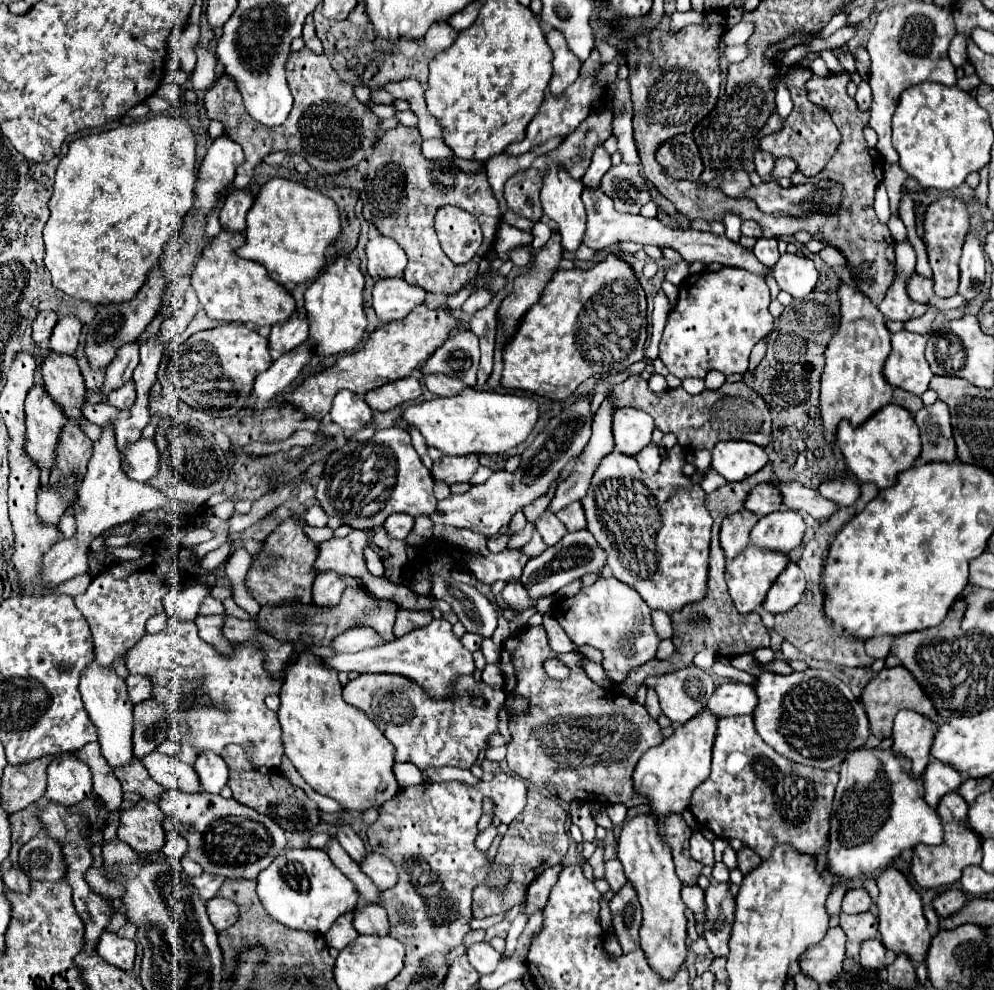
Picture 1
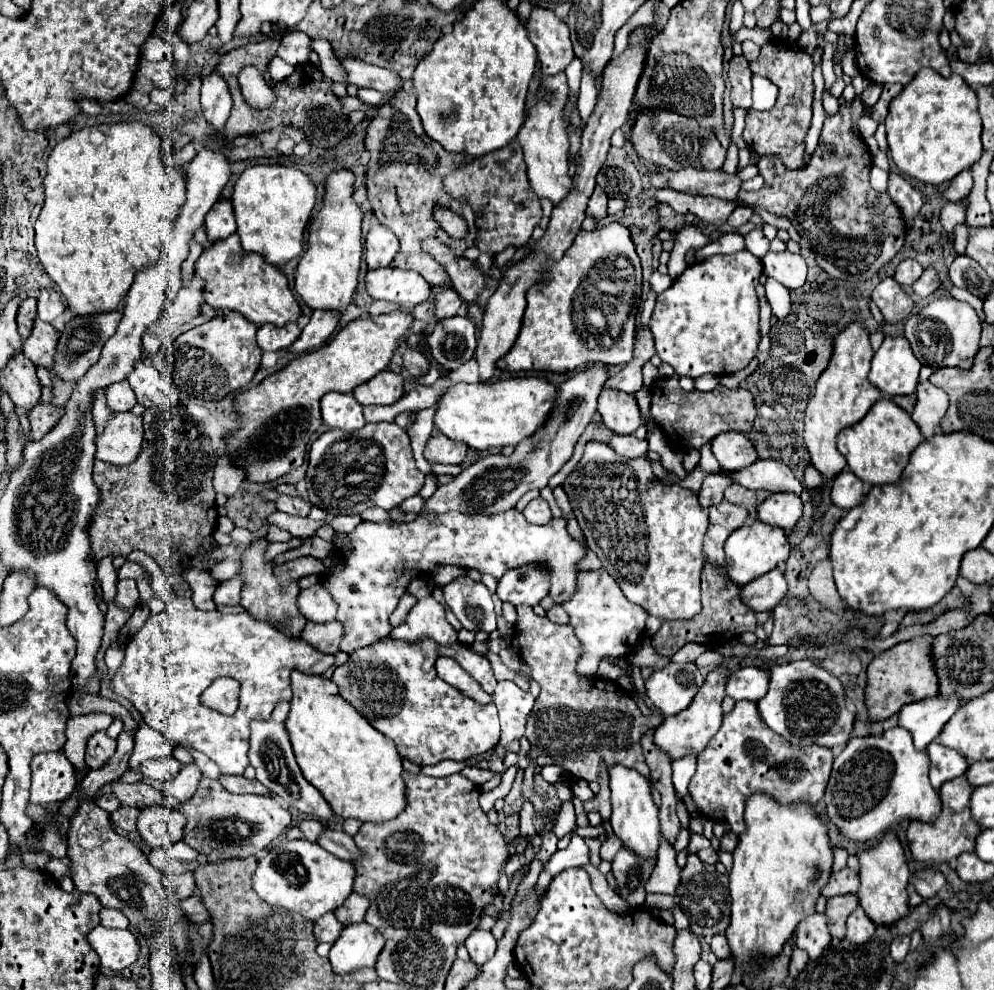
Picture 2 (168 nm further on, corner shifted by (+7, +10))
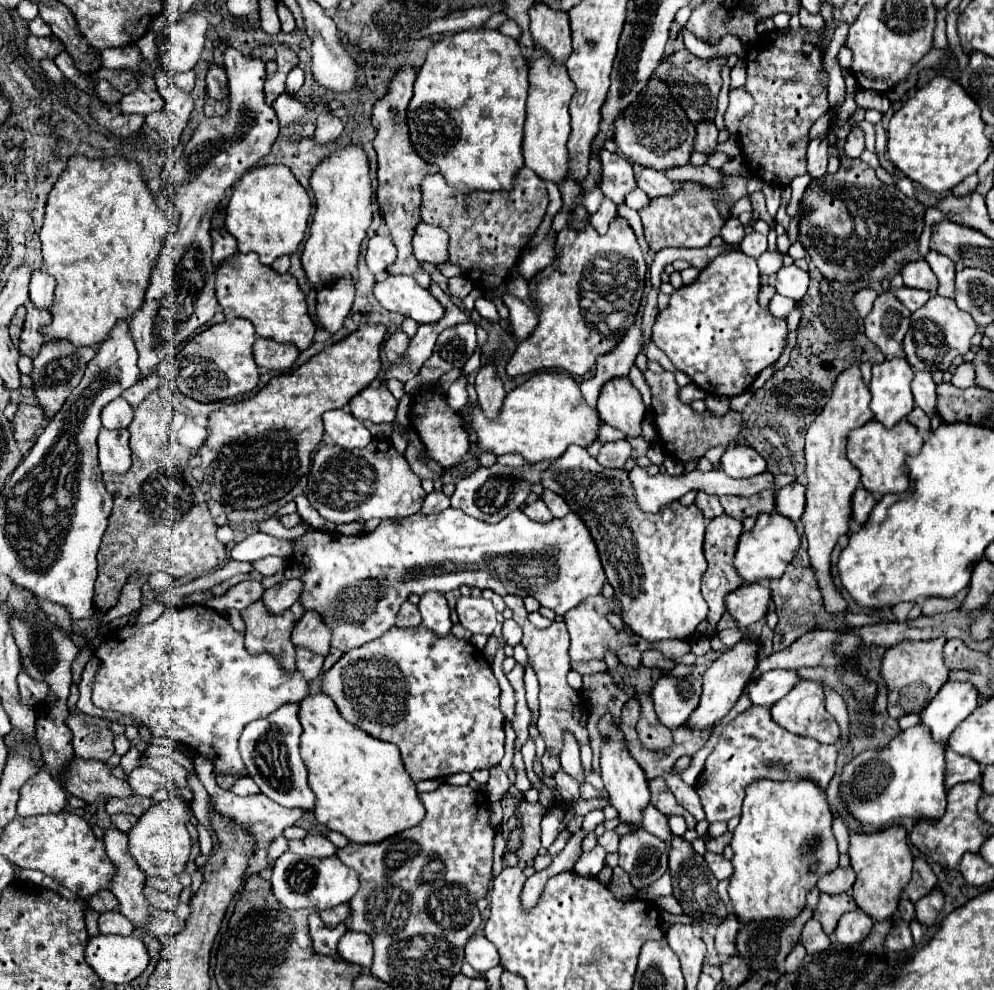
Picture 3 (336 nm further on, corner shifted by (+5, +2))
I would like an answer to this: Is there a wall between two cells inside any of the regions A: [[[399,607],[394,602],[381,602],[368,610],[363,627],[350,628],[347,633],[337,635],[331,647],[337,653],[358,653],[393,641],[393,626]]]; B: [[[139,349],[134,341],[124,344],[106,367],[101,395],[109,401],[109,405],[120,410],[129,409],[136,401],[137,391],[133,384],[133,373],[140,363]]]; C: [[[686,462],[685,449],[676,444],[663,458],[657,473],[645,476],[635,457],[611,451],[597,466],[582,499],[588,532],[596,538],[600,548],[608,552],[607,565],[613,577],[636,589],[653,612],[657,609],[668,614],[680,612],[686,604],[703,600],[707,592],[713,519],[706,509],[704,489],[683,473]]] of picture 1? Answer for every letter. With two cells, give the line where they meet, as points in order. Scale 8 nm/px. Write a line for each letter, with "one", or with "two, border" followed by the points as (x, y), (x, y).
A: two, border (364, 625), (371, 627), (388, 642)
B: two, border (132, 380), (130, 379), (114, 388), (106, 398)
C: one

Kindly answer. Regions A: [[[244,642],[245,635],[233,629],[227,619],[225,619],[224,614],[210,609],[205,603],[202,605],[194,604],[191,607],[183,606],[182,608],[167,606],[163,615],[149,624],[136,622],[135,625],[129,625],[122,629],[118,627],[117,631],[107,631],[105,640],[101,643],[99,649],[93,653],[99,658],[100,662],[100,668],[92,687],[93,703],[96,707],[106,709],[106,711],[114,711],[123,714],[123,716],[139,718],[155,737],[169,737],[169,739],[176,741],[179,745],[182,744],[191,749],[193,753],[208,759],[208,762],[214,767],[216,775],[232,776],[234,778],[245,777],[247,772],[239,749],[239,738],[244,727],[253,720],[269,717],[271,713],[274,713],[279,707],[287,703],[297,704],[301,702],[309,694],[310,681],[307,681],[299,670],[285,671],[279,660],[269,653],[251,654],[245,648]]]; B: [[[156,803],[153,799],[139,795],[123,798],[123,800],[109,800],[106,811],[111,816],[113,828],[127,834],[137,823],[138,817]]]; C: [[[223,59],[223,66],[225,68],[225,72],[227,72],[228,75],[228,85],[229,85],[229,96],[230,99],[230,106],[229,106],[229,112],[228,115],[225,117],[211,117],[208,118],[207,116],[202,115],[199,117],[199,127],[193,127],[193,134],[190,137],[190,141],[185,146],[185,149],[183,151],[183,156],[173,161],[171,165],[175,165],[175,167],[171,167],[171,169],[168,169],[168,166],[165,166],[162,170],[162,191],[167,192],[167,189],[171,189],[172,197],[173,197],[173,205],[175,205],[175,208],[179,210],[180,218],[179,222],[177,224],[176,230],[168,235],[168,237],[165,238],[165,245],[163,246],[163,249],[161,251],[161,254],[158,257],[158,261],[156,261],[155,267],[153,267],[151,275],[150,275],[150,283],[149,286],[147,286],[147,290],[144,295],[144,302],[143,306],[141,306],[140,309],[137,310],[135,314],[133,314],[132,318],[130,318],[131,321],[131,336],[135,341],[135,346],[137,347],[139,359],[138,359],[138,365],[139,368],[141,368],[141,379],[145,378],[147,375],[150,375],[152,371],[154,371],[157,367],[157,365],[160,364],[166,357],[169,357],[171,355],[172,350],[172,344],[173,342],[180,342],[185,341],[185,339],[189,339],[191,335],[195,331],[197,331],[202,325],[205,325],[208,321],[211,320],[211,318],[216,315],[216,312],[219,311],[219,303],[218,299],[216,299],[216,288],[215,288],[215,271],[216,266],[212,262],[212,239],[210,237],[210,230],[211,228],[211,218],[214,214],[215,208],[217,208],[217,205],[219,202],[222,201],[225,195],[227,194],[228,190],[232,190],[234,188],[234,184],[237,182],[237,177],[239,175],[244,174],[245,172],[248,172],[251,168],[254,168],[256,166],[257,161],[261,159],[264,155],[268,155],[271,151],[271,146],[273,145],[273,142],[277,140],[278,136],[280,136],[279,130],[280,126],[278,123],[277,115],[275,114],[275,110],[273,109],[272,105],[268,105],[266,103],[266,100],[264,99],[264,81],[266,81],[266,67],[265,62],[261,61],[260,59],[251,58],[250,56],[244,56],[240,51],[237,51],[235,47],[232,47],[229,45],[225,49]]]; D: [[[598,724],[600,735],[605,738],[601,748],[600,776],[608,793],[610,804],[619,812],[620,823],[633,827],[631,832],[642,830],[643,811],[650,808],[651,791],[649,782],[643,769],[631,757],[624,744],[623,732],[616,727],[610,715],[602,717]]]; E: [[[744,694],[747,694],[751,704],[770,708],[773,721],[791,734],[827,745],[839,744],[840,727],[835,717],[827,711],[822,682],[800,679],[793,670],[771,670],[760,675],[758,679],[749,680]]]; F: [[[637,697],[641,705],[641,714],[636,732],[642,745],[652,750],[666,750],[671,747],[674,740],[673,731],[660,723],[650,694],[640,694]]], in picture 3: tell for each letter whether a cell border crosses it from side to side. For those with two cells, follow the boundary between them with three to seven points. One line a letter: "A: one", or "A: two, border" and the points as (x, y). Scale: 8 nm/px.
A: one
B: two, border (111, 816), (118, 812), (124, 812), (132, 813), (137, 818)
C: one
D: one
E: two, border (800, 679), (784, 694), (769, 707)
F: one

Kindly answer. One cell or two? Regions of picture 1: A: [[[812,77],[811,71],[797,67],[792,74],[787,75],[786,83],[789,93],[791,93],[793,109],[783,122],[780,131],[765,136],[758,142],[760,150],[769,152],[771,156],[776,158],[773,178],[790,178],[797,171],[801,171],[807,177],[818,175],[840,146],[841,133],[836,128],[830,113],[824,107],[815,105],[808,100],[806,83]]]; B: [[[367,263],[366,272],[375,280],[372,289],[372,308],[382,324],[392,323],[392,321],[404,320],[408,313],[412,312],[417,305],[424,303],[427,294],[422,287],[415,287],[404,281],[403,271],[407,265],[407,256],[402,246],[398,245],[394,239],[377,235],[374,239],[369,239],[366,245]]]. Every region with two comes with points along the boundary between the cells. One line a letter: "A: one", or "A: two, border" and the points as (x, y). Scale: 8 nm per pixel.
A: two, border (776, 160), (781, 156), (787, 155), (795, 162), (799, 170)
B: two, border (402, 276), (396, 275), (375, 280)

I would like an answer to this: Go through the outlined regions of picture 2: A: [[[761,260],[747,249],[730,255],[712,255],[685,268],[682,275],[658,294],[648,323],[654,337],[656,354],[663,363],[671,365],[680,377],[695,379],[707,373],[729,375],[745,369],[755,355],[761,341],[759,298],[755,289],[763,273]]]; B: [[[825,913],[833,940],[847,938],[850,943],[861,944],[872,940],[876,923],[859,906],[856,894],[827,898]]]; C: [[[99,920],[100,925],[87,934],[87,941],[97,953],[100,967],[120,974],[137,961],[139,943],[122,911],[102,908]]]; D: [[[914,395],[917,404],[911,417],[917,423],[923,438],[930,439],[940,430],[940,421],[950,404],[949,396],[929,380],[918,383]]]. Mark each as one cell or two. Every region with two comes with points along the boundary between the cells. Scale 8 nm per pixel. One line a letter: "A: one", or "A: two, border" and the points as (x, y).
A: one
B: two, border (858, 905), (846, 918), (845, 937)
C: two, border (100, 925), (110, 928), (130, 928)
D: one

